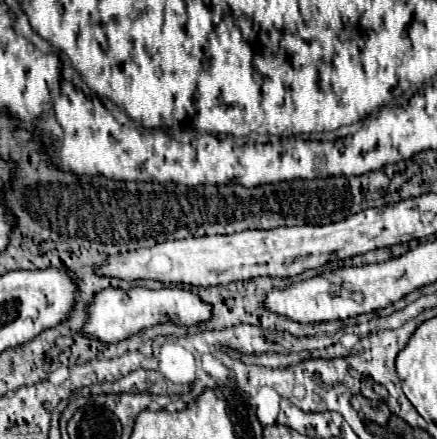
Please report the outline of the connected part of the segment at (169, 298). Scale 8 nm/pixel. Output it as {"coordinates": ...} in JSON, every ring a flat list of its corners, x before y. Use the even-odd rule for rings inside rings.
{"coordinates":[[133,287,129,291,123,289,105,289,99,291,93,301,87,305,87,319,81,329,83,337,105,341,105,343,119,343,135,333,139,333,145,327,153,327,157,323,173,321,177,325,197,325,201,321,207,321,211,317,211,307,191,291,183,289,145,289,145,287]]}

